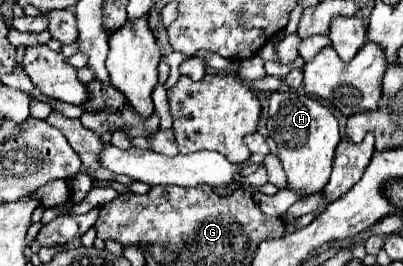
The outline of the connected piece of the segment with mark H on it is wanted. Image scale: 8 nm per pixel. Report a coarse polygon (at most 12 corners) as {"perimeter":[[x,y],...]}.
{"perimeter":[[272,92],[288,188],[326,186],[340,132],[320,100]]}

